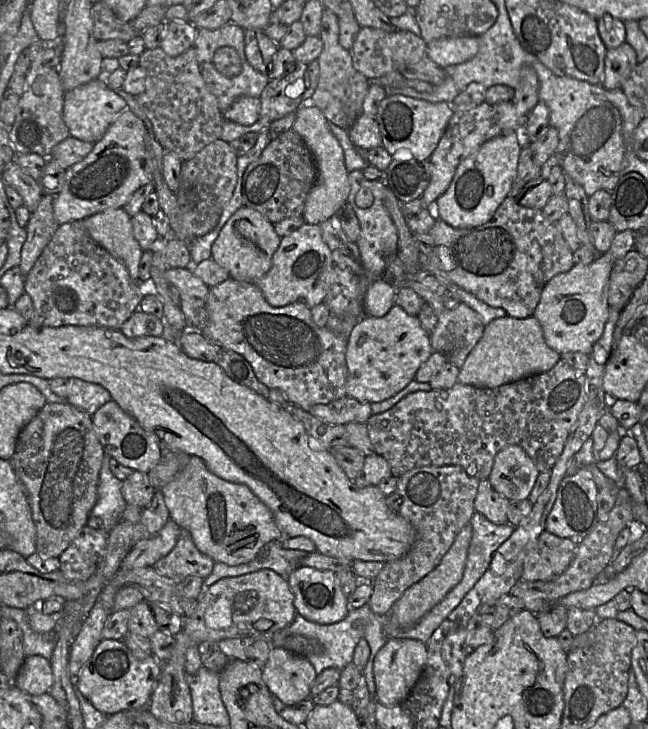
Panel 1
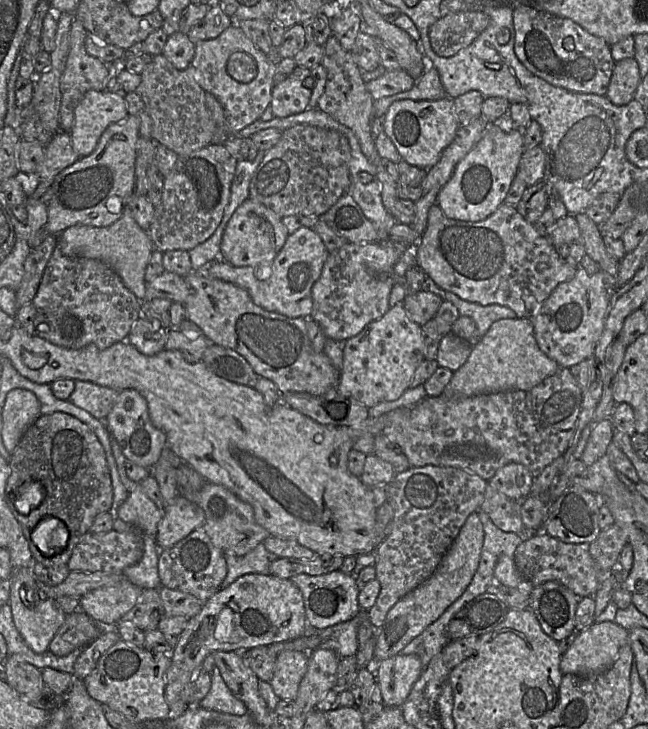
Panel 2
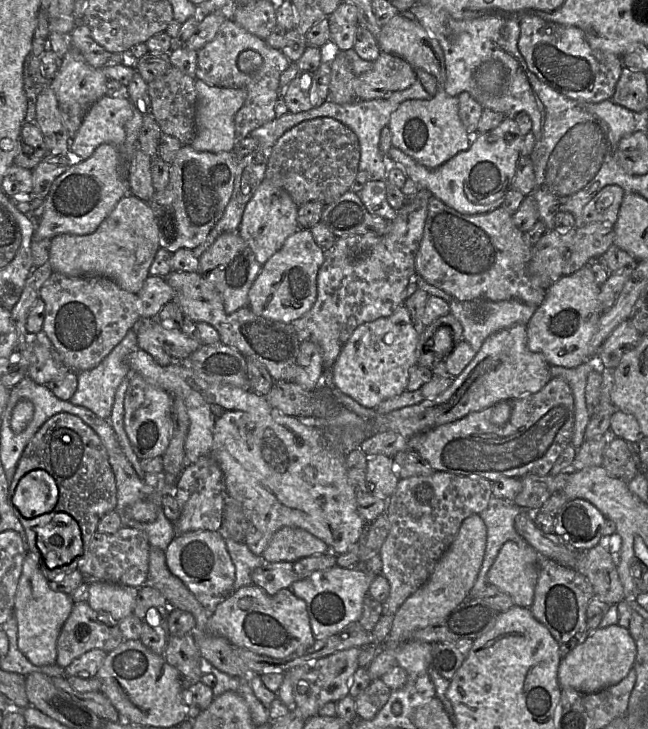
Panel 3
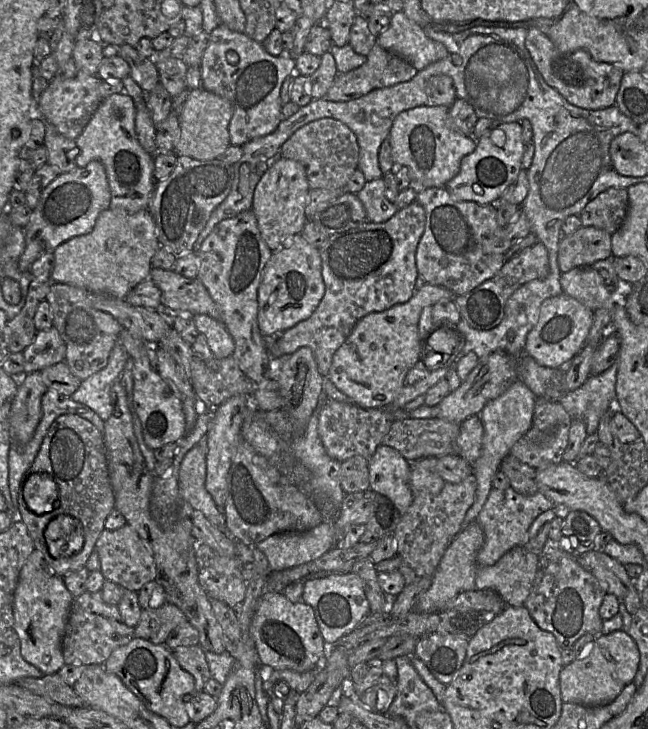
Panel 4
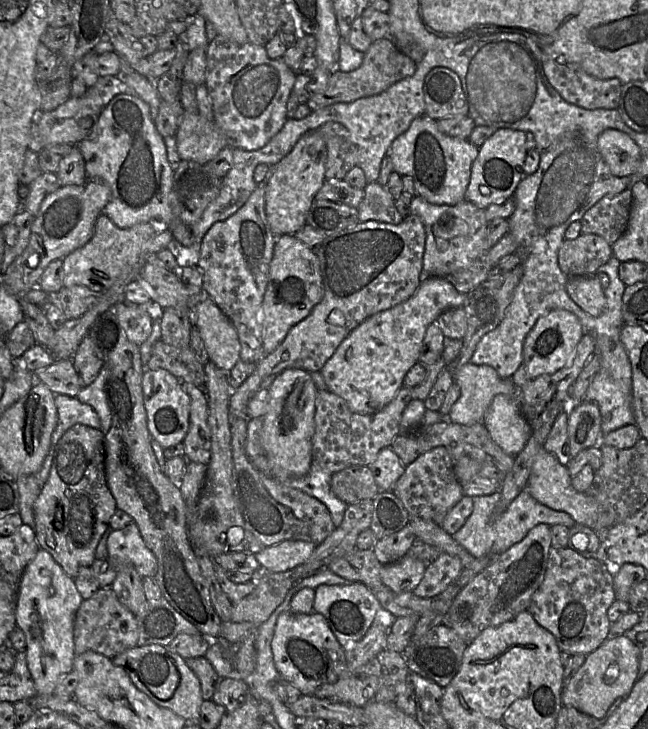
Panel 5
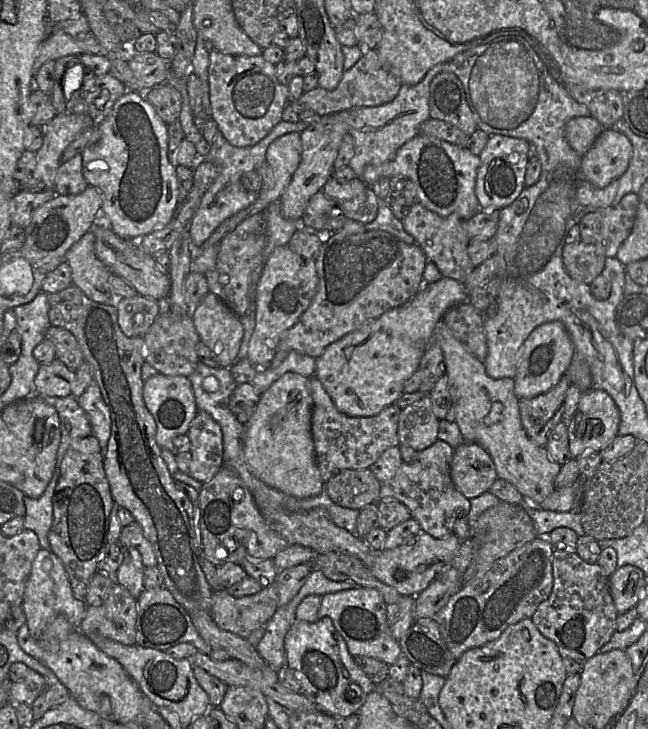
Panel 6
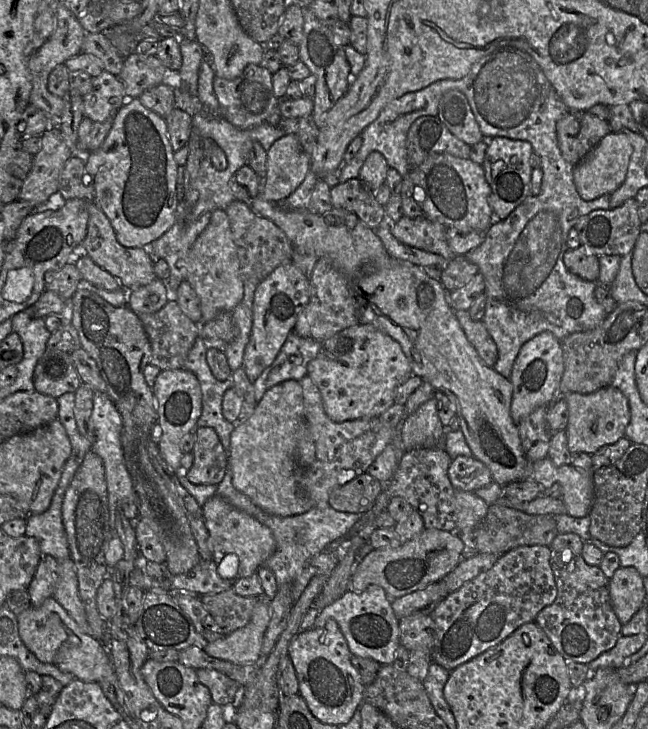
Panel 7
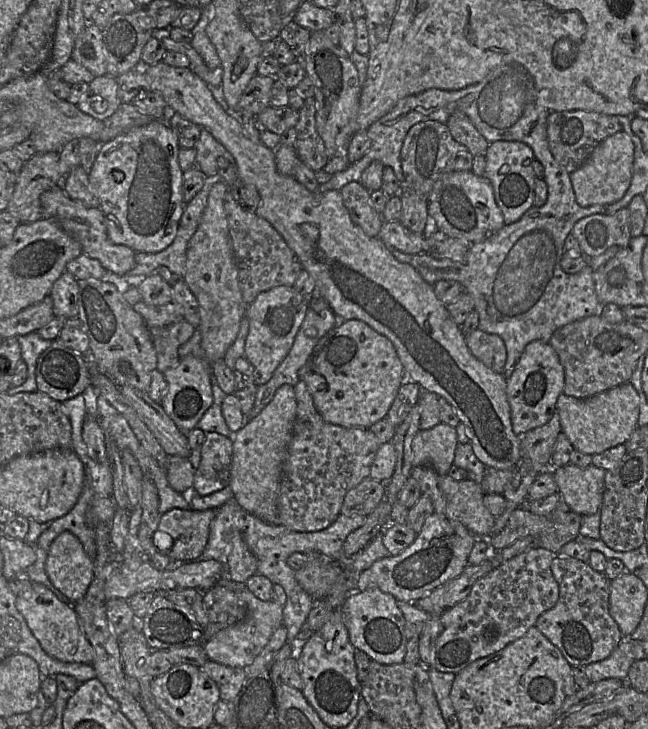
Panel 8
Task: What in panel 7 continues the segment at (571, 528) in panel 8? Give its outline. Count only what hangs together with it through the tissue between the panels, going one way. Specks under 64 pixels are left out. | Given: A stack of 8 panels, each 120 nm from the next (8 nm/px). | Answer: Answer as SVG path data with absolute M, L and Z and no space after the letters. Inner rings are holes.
M498 503L489 505L484 520L475 529L478 553L504 554L519 546L551 546L559 534L553 515L531 515L523 511L503 506Z

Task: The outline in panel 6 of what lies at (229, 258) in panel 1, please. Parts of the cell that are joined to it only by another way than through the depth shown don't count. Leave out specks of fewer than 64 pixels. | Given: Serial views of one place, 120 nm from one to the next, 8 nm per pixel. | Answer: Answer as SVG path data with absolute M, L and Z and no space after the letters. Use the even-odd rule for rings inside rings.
M349 110L323 115L301 132L301 161L289 186L279 199L281 212L285 218L301 219L311 197L323 190L335 170L334 162L344 136L349 133L351 117L352 113Z

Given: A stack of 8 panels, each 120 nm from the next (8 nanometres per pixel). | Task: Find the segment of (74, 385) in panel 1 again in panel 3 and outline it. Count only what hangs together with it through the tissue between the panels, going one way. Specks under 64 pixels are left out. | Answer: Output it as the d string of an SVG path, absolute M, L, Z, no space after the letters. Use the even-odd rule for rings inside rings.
M132 329L96 367L77 373L77 389L69 402L85 407L98 417L109 420L117 388L124 378L131 375L128 357L138 349L136 331Z

